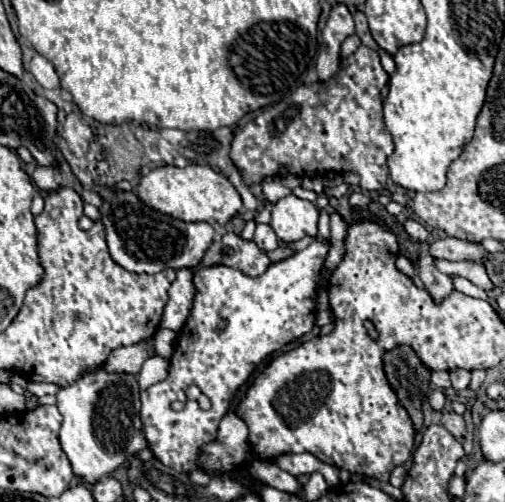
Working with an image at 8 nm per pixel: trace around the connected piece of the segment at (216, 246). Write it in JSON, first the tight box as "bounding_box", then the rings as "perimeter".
{"bounding_box":[191,233,271,277],"perimeter":[[[225,233],[209,245],[203,259],[195,267],[191,267],[191,271],[211,267],[211,265],[227,265],[239,269],[249,277],[257,277],[271,265],[271,261],[255,245],[255,241],[245,241],[237,233]]]}

